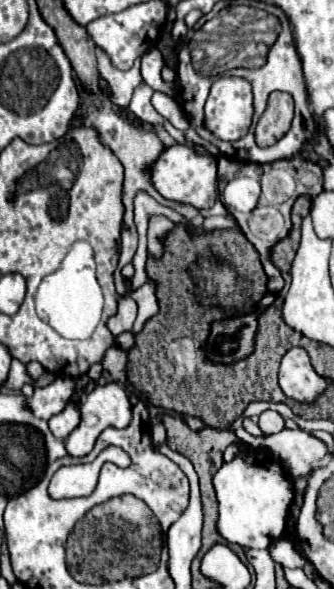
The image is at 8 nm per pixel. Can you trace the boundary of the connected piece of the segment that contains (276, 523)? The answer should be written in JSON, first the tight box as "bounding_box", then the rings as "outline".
{"bounding_box":[213,452,293,548],"outline":[[[249,452],[239,454],[231,462],[225,462],[213,476],[213,486],[217,492],[219,502],[219,520],[217,520],[217,532],[231,544],[239,544],[243,548],[269,548],[275,540],[279,540],[285,534],[287,528],[287,514],[289,504],[293,500],[293,484],[285,468],[275,460],[269,452]]]}

